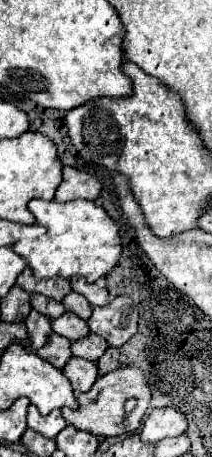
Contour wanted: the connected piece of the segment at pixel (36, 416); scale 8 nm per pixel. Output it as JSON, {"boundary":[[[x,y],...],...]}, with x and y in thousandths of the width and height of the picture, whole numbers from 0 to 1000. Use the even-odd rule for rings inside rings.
{"boundary":[[[170,888],[132,893],[132,937],[170,941],[179,950],[217,958],[264,958],[283,941],[302,941],[321,928],[292,915],[283,897],[245,897],[226,910],[198,910]]]}

